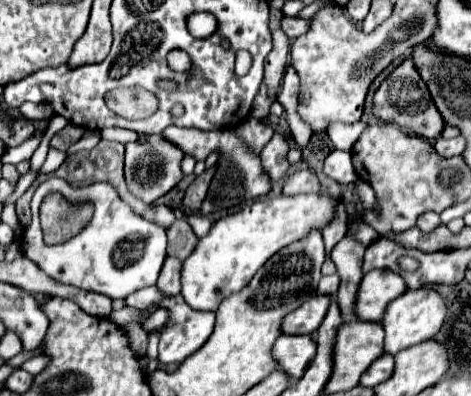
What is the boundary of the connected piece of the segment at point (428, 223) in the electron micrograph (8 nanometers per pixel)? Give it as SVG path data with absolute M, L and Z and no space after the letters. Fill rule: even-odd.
M426 212L426 214L422 214L422 216L418 218L418 228L420 228L422 232L434 230L438 224L440 224L440 216L438 216L436 212Z

